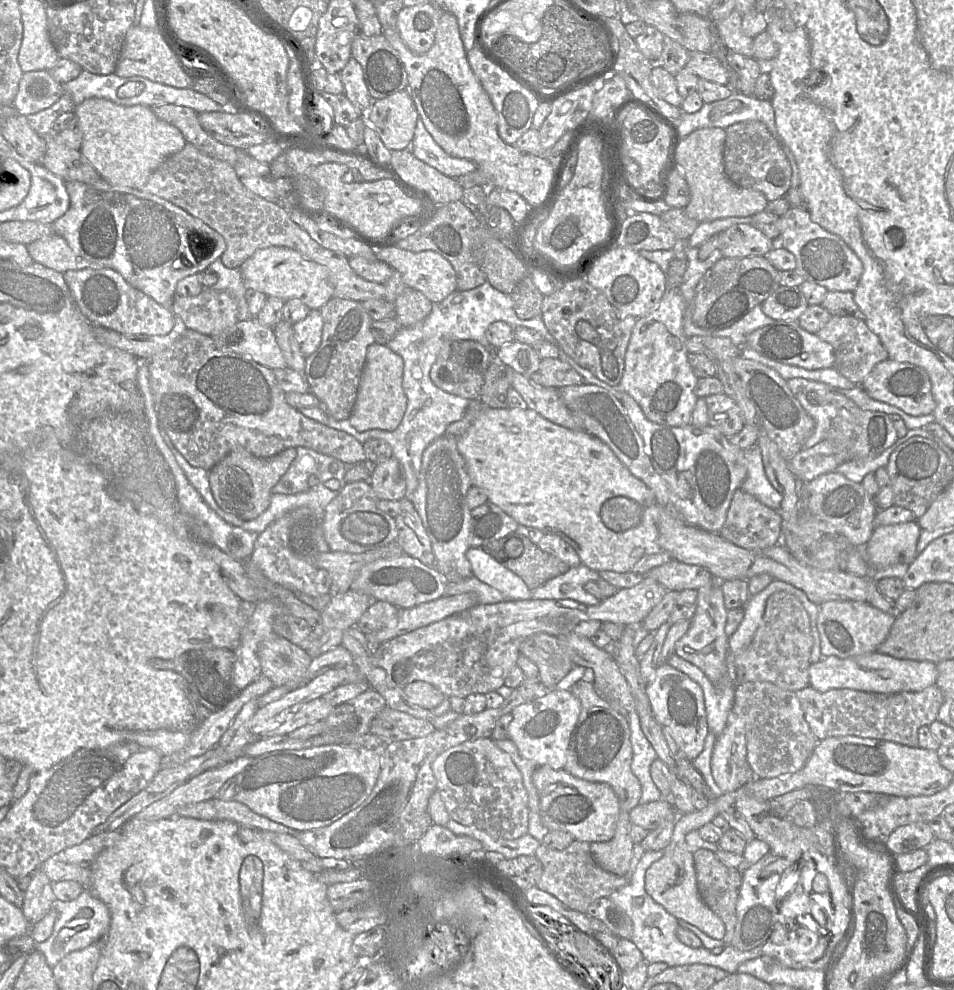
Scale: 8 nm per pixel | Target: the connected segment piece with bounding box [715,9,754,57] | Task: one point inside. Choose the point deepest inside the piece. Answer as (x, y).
(730, 28)

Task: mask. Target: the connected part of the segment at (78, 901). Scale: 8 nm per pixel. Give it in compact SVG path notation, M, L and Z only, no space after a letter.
M85 888L72 901L64 902L55 899L53 909L57 913L57 919L52 934L46 941L35 945L35 950L45 956L46 962L51 969L69 953L84 949L103 939L110 926L109 908L92 892L92 889Z

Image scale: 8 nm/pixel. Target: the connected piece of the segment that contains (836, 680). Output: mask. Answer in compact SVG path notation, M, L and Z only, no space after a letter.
M877 651L849 658L823 657L809 667L810 686L820 692L841 688L883 694L918 692L935 684L937 676L933 662L897 659Z

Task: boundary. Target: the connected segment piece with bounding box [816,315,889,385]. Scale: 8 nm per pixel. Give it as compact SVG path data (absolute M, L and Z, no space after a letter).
M831 315L829 321L816 335L833 347L835 354L833 368L855 385L861 385L875 365L889 358L879 337L869 329L862 319Z

